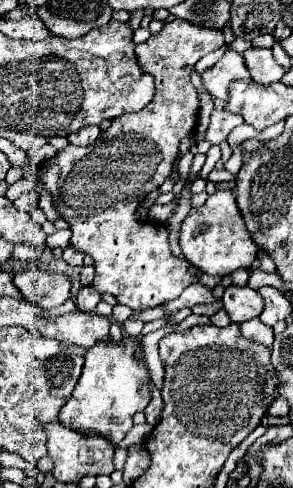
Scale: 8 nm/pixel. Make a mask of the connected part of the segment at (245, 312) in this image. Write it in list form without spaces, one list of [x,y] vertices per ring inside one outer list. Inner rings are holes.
[[[229,286],[223,294],[223,308],[231,322],[241,324],[263,312],[263,298],[249,286]]]

